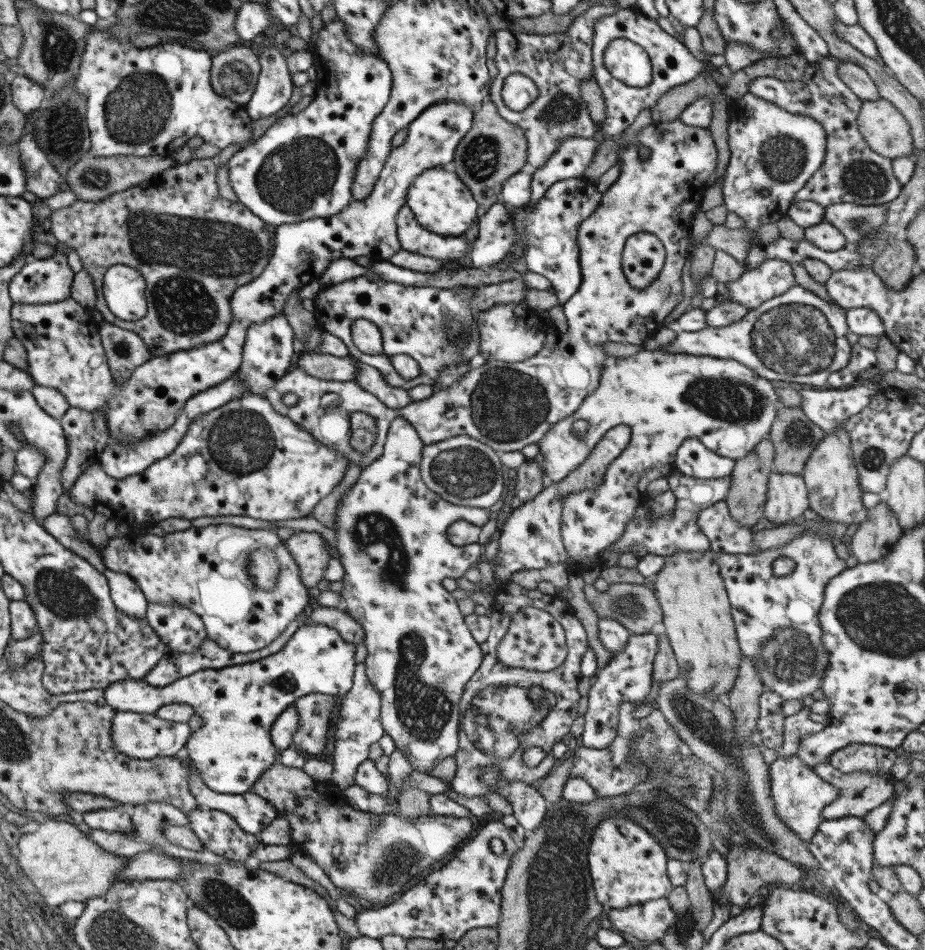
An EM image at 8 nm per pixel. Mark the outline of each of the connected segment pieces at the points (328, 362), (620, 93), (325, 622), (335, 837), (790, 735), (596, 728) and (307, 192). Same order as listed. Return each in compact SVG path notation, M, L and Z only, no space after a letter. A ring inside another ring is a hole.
M305 352L305 356L297 360L297 368L303 368L307 374L323 378L323 380L355 382L355 374L359 372L359 360L355 360L353 356L335 358L335 356Z
M619 8L613 16L599 18L595 22L593 30L595 30L595 34L593 34L593 80L599 86L601 96L603 96L603 122L599 124L599 136L601 138L619 136L625 128L629 128L633 124L635 116L641 110L655 108L657 100L665 92L669 92L675 86L687 84L689 80L693 80L695 76L699 76L705 70L705 64L701 60L697 60L695 56L691 56L689 50L681 44L681 40L663 32L655 20L643 16L635 8ZM617 38L627 38L627 40L639 44L649 54L653 74L651 74L651 82L645 88L629 88L627 84L619 82L617 78L613 78L607 72L607 68L603 64L603 54L607 50L607 46Z
M313 608L311 614L305 618L303 626L307 624L321 624L327 628L333 628L337 632L337 636L347 642L347 644L363 644L365 636L361 626L357 626L347 614L339 612L339 608Z
M275 760L259 780L255 780L249 792L267 800L275 812L289 822L295 852L307 854L343 894L347 892L349 896L369 904L387 902L411 880L417 882L427 874L431 864L453 854L457 844L467 840L473 832L469 818L433 816L407 822L395 814L381 818L381 824L371 832L373 814L355 810L343 796L343 790L313 782L303 768L285 766L279 760Z
M803 706L797 714L793 714L789 718L783 718L781 730L785 732L785 738L783 738L781 748L777 748L779 760L787 760L787 758L791 758L791 756L797 754L797 740L795 740L797 734L807 734L807 732L817 734L819 730L825 728L825 724L811 722L811 712L813 712L813 708Z
M629 634L625 648L619 654L615 654L599 674L595 674L595 680L587 696L587 712L583 714L583 736L579 740L579 746L587 746L595 750L607 748L617 736L619 706L623 702L631 702L635 706L653 702L653 690L655 690L653 662L655 662L657 650L659 650L659 636L655 634L631 636Z
M341 20L319 30L319 42L311 54L317 70L317 92L311 104L295 116L277 120L255 144L241 148L227 162L229 186L237 200L273 226L329 218L347 208L353 170L363 156L371 122L391 94L387 62L357 52L357 46L345 36Z

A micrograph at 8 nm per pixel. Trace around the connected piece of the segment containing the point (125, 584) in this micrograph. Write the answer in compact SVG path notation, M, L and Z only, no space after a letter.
M105 570L103 574L107 578L109 598L113 608L117 608L121 616L127 616L131 620L147 620L149 604L145 602L139 588L133 584L133 578L129 578L127 574L111 572L111 570Z

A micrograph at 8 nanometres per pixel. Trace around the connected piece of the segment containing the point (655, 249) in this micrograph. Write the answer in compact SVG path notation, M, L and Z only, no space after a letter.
M637 232L625 240L621 252L623 274L633 288L647 288L663 268L663 246L653 234Z

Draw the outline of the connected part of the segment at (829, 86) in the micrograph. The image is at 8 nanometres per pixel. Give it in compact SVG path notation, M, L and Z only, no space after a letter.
M825 58L817 64L807 64L799 80L779 80L779 78L755 78L749 82L749 92L769 100L777 108L789 112L791 116L803 116L813 120L825 134L823 164L805 182L805 186L793 196L791 204L815 202L823 208L831 204L863 204L875 206L897 198L899 182L893 176L891 160L877 156L859 134L859 110L861 100L843 84L839 78L839 64L835 58Z

